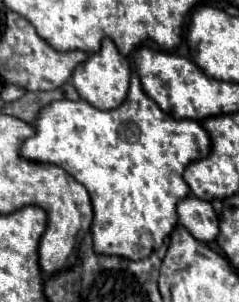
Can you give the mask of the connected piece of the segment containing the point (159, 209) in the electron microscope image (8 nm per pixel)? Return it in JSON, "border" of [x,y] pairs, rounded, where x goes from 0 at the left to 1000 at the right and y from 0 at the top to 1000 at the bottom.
{"border":[[[556,215],[548,291],[540,291],[540,311],[531,311],[523,338],[515,338],[498,358],[439,371],[439,364],[389,358],[389,351],[381,351],[372,338],[356,338],[356,331],[322,331],[322,338],[305,338],[305,331],[230,331],[230,338],[213,338],[213,344],[197,344],[188,358],[163,364],[163,377],[155,377],[138,417],[146,417],[146,450],[130,450],[130,457],[113,457],[113,464],[96,470],[96,483],[88,483],[88,497],[79,497],[79,517],[105,523],[105,530],[138,530],[138,536],[197,536],[197,543],[255,550],[255,556],[264,556],[280,576],[297,576],[331,609],[347,609],[347,616],[372,629],[372,656],[381,656],[381,675],[389,675],[389,742],[381,742],[389,828],[397,828],[406,841],[515,848],[515,854],[540,854],[540,861],[590,861],[590,854],[607,854],[607,848],[623,841],[623,781],[640,788],[640,821],[665,821],[665,815],[682,808],[690,781],[715,775],[724,748],[741,742],[741,695],[732,695],[732,682],[741,682],[749,662],[766,662],[774,649],[791,649],[791,616],[782,616],[774,596],[766,596],[766,563],[774,563],[799,536],[816,536],[816,530],[833,530],[833,523],[858,523],[858,517],[874,510],[874,497],[883,497],[883,457],[874,457],[874,444],[858,437],[858,424],[849,424],[833,404],[816,404],[816,397],[732,397],[732,391],[715,391],[715,377],[682,377],[682,364],[665,364],[665,351],[598,305],[582,248]]]}

